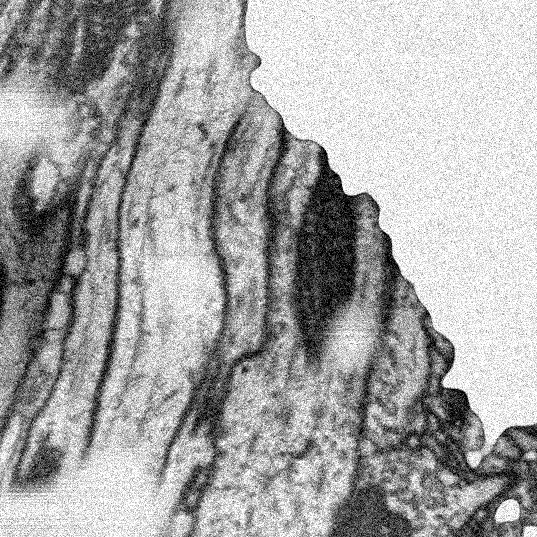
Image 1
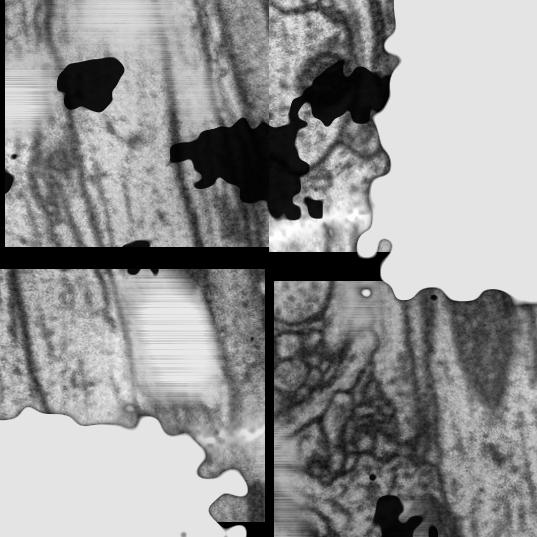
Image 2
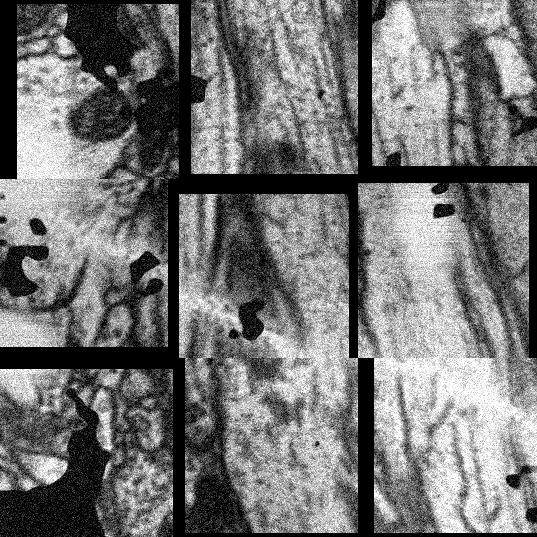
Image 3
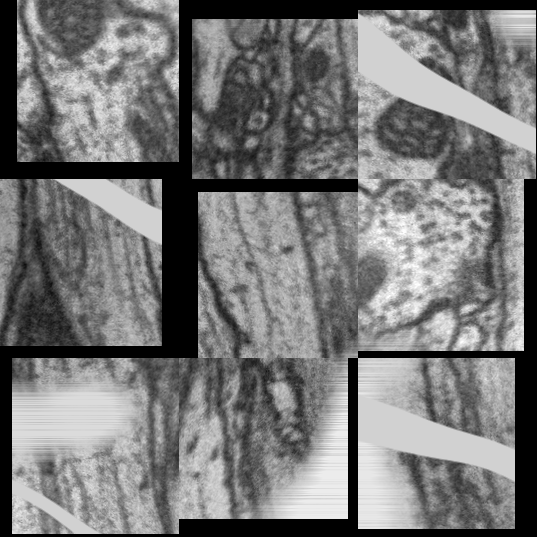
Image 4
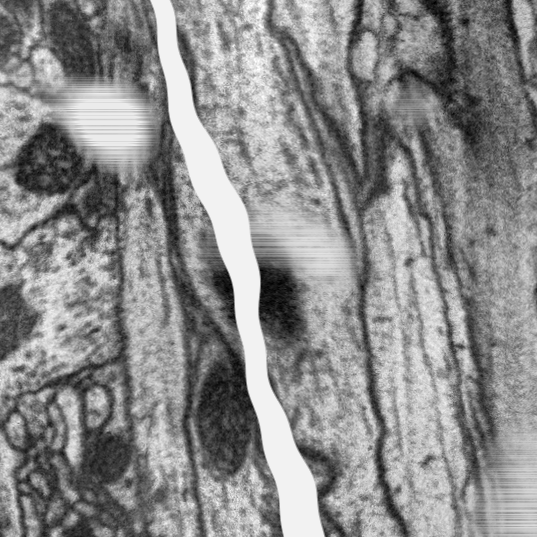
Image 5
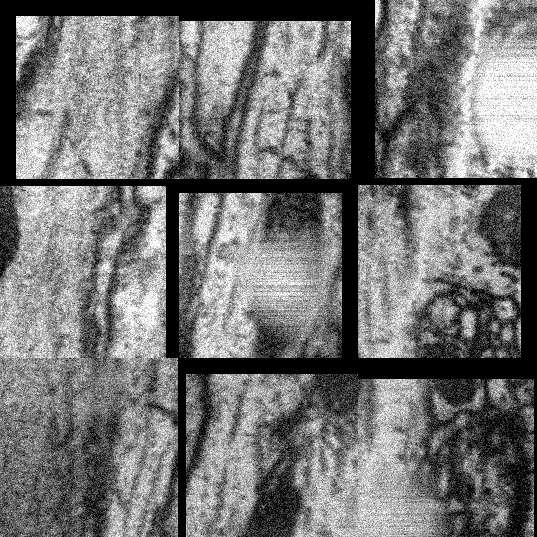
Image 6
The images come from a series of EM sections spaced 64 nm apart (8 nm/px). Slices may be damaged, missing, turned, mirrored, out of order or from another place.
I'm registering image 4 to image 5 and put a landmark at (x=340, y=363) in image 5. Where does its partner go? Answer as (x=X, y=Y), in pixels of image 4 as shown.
(x=137, y=319)

